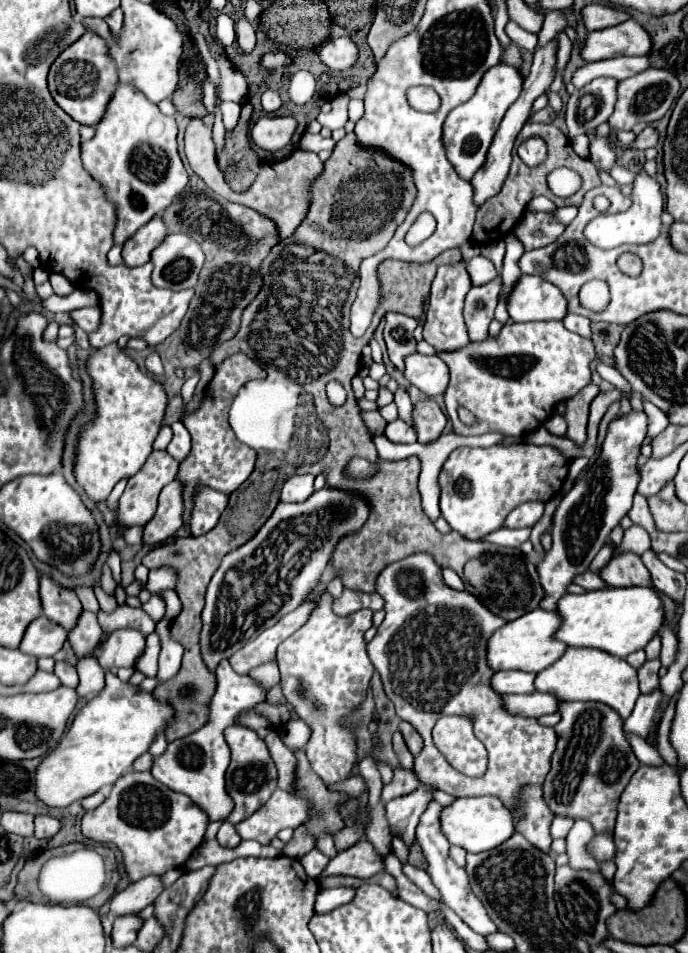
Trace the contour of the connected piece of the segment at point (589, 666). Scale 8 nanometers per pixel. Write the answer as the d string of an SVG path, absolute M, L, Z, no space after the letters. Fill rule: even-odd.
M568 647L558 661L540 671L536 675L536 691L548 691L562 701L600 701L616 709L622 719L632 713L634 703L640 695L634 667L630 667L624 659L586 647Z

